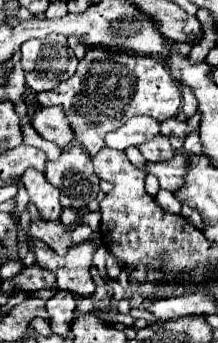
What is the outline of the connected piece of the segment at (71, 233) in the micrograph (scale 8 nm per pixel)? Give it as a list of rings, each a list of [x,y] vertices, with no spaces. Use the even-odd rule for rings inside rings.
[[[32,203],[28,205],[28,211],[32,215],[32,225],[30,225],[32,237],[48,243],[58,255],[66,255],[70,247],[84,243],[92,235],[92,229],[88,225],[66,229],[60,221],[44,221],[42,217],[38,217],[36,207]]]

